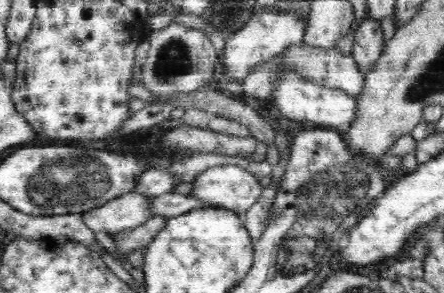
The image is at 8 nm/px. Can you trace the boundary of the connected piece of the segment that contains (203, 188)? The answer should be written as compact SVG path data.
M235 164L211 167L196 176L191 195L205 201L207 206L219 206L244 213L251 208L263 186L259 177Z

